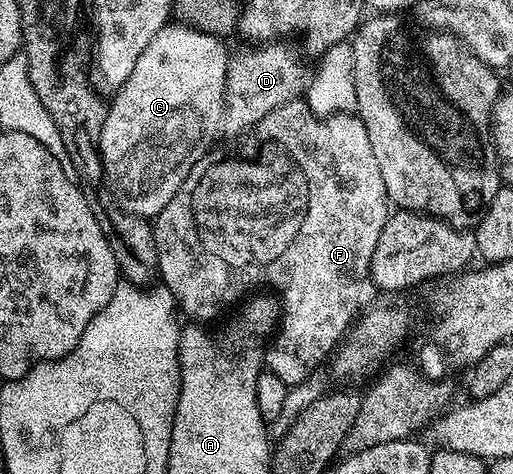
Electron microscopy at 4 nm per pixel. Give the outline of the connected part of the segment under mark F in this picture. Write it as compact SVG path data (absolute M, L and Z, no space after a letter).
M299 99L271 111L250 129L250 135L252 146L249 147L248 153L252 158L249 161L248 153L244 149L238 150L236 157L220 157L217 161L212 161L211 156L204 157L198 163L194 163L194 171L186 175L186 183L178 187L178 195L174 195L174 199L170 199L170 203L166 203L166 207L162 207L160 214L154 218L152 234L156 240L158 277L174 295L179 312L183 316L185 313L188 319L196 323L214 320L227 305L235 306L245 294L252 291L247 289L252 289L255 285L269 285L270 288L277 289L272 291L278 294L282 304L282 318L278 332L267 346L264 363L268 371L273 372L286 386L291 387L302 383L317 372L316 365L327 357L328 352L330 355L334 347L341 344L342 338L357 320L356 312L364 301L364 283L366 285L370 279L368 268L372 262L374 247L378 247L378 235L382 235L382 227L388 221L390 202L386 183L382 183L382 171L378 171L378 159L374 159L374 147L370 147L370 135L366 135L366 127L360 122L359 116L337 113L334 117L318 117L310 111L307 100Z

